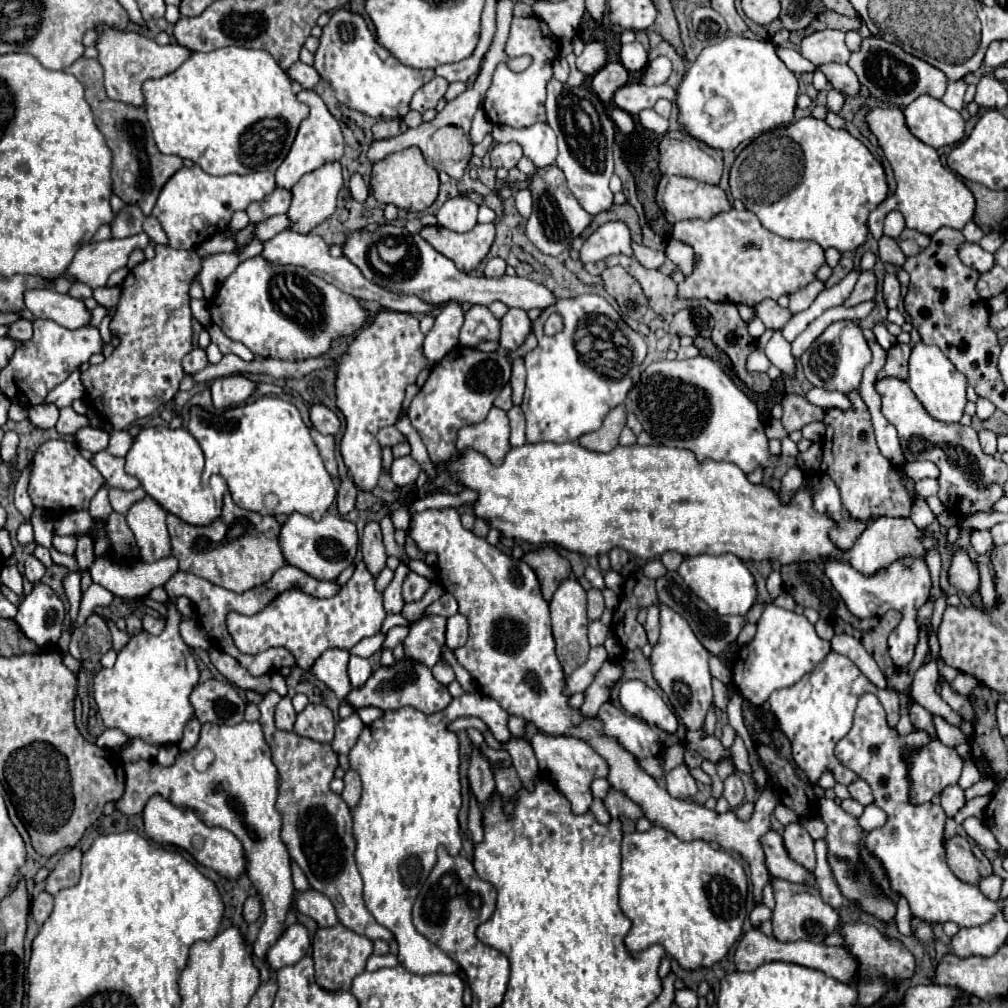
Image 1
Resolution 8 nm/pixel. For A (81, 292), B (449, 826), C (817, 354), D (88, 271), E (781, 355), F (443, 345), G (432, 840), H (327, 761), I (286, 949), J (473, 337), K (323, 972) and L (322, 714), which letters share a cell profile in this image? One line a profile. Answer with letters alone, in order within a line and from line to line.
A
B G
C
D
E
F
H
I
J
K
L

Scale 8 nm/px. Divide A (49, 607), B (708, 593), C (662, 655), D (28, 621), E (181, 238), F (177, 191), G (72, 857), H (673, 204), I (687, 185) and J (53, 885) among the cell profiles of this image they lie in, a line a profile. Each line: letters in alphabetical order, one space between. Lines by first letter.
A D
B
C
E F
G J
H I

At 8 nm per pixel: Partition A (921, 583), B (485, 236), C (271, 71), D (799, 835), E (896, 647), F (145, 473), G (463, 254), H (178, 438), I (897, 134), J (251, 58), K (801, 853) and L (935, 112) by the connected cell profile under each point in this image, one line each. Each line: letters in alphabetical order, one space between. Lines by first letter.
A E
B G
C J
D K
F H
I
L

